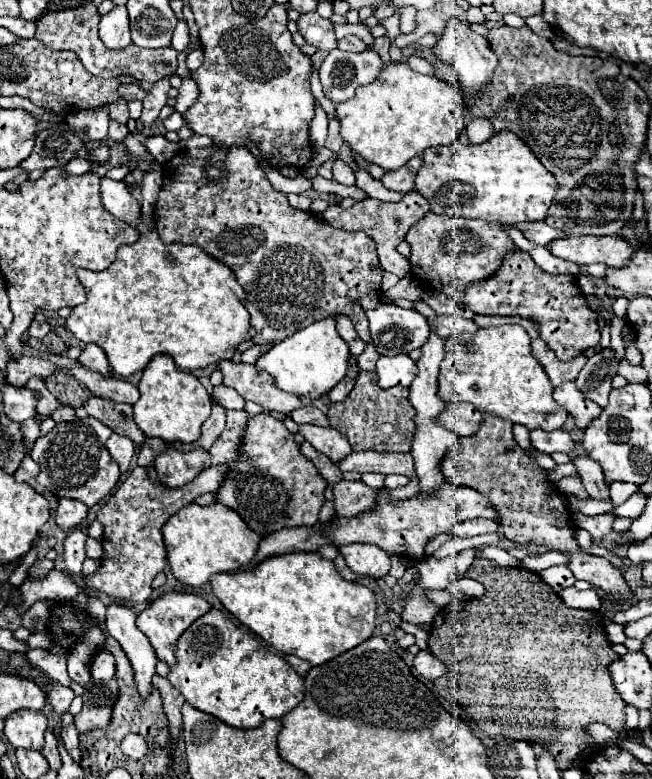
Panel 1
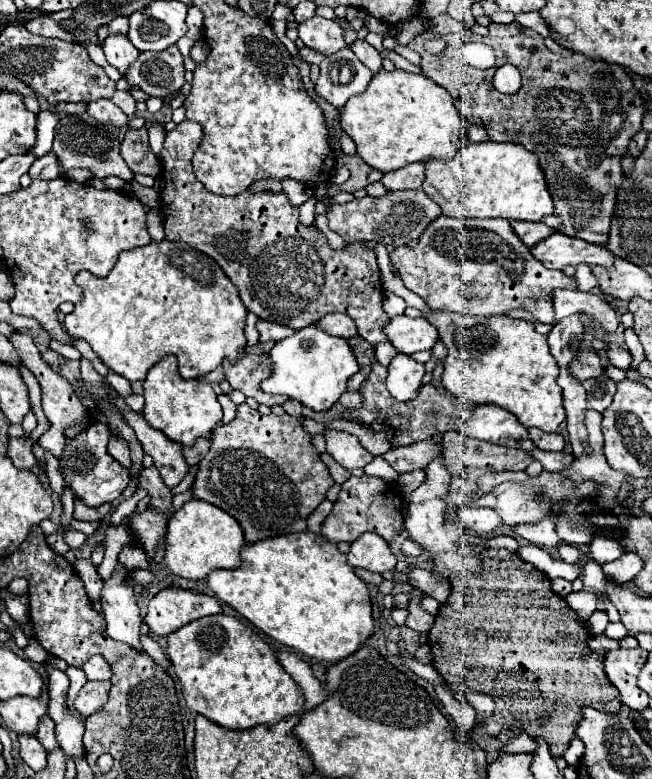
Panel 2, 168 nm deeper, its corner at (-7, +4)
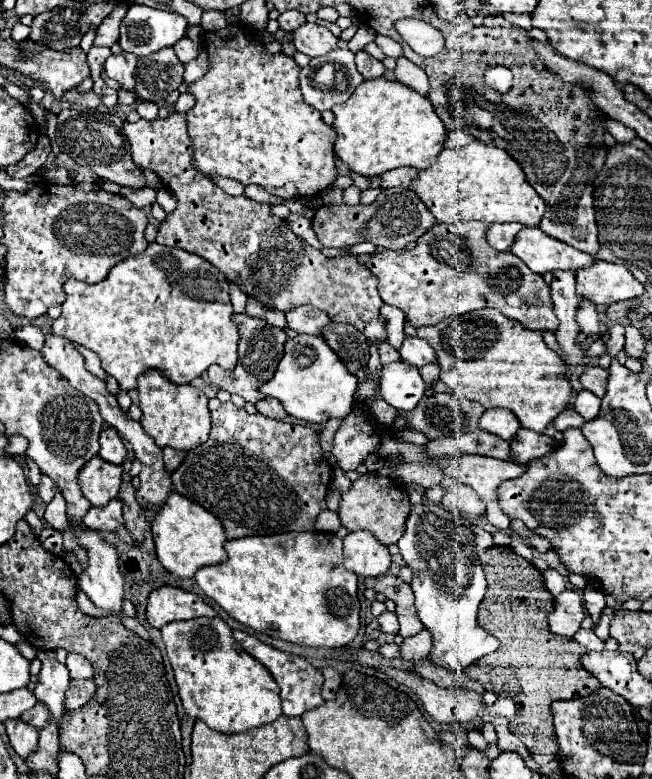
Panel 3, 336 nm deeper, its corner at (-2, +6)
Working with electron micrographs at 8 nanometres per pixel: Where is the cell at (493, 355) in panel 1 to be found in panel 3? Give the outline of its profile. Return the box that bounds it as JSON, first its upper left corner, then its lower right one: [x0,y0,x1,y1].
[416,310,574,432]

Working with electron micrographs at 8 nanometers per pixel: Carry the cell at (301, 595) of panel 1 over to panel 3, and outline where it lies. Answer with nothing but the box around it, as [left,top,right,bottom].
[194,532,360,648]

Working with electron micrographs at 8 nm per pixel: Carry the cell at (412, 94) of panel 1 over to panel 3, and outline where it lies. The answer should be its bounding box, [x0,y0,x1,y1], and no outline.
[332,80,444,176]

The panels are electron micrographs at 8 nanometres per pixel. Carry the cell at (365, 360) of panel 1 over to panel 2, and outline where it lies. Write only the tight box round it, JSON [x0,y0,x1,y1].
[375,342,397,366]

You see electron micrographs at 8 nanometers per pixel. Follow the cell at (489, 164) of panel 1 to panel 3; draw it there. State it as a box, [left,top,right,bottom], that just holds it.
[412,140,546,226]

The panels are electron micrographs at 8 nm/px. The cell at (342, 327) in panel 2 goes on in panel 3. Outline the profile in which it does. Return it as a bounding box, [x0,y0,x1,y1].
[286,306,330,334]

